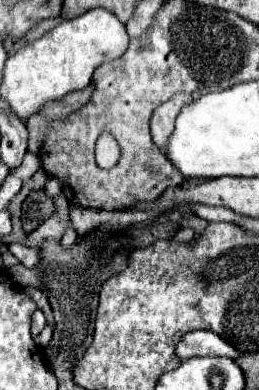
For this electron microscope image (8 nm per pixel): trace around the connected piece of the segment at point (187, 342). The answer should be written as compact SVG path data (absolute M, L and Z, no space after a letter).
M191 331L181 337L181 341L175 347L175 353L179 359L189 359L197 355L219 355L219 357L231 357L237 359L239 351L231 347L227 341L223 341L213 331Z

